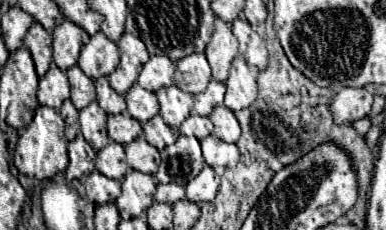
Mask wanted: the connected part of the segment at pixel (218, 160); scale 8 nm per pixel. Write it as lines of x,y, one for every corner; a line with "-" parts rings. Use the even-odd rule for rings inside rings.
209,135
201,141
205,163
213,169
217,167
235,167
239,163
239,149
235,145
229,145
221,141
215,135

